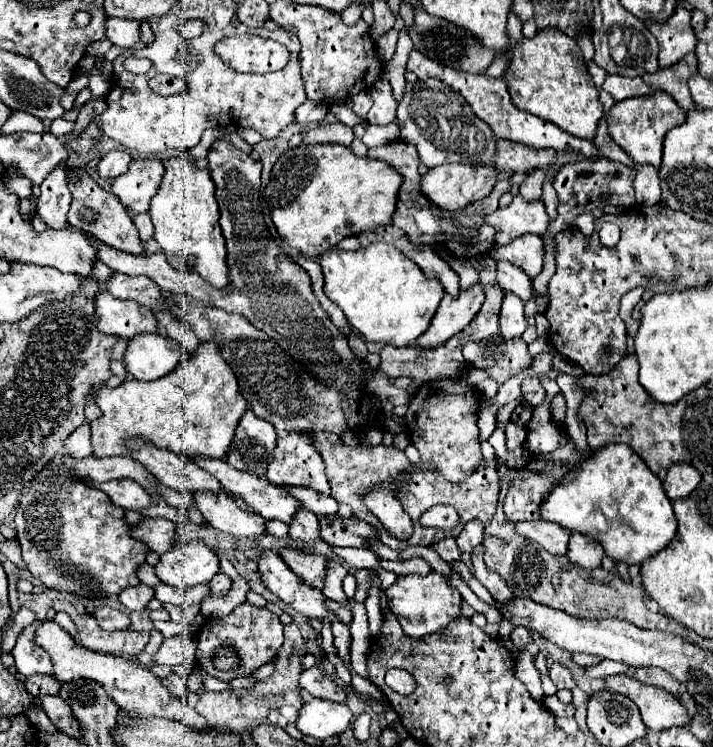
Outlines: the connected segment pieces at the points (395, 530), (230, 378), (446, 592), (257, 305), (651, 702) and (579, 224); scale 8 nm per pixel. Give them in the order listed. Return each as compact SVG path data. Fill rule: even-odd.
M375 489L365 497L367 509L381 521L381 525L389 531L389 535L405 541L413 533L411 517L401 509L401 503L395 499L391 489Z
M213 339L199 343L199 347L191 355L185 355L179 367L171 371L169 375L155 381L147 381L147 383L123 381L115 389L101 387L97 391L97 399L103 399L103 417L91 423L91 441L93 441L95 457L129 455L129 451L125 451L123 441L129 437L145 437L161 449L169 449L189 457L207 455L207 457L223 459L225 449L229 447L229 441L233 439L233 429L237 427L237 421L249 409L249 403L239 393L237 377L233 375L227 361L219 355L217 343Z
M431 571L425 577L421 577L421 575L399 577L389 589L385 589L385 593L387 593L389 609L393 611L393 615L401 623L405 635L409 635L413 639L419 639L429 633L437 633L439 629L447 627L453 619L457 619L461 613L459 591L449 585L447 577L443 577L435 571Z
M217 141L211 145L209 149L209 169L211 169L211 177L217 185L217 203L219 203L219 211L221 211L221 229L223 229L223 237L227 241L227 267L229 267L229 287L225 289L215 289L211 287L205 279L201 279L201 275L197 271L181 271L175 269L167 263L167 259L163 257L163 253L155 253L155 255L127 255L121 253L117 249L109 249L107 245L101 245L101 241L97 241L97 249L101 249L101 261L111 267L117 273L129 273L129 275L147 275L153 277L157 285L161 285L161 289L165 293L187 293L195 299L201 301L211 301L215 307L227 311L227 313L239 313L243 315L247 321L251 321L257 329L263 329L271 339L275 339L283 349L289 349L291 355L295 355L299 361L307 363L307 369L313 371L315 377L323 379L329 385L345 385L349 383L351 375L361 375L363 381L361 385L367 383L367 379L371 377L371 369L365 361L359 361L349 345L347 339L339 333L339 329L331 323L329 315L323 311L323 307L319 305L317 297L313 295L311 289L311 279L305 273L305 269L301 269L271 237L269 227L263 219L263 209L257 201L259 197L259 187L261 187L261 163L251 159L245 151L233 147L227 141Z
M613 675L605 679L607 689L629 697L641 711L643 723L651 731L663 731L671 727L685 727L691 723L687 709L665 689L643 685L629 675Z
M591 212L583 213L575 219L574 226L584 235L590 236L594 231L594 221L595 219Z

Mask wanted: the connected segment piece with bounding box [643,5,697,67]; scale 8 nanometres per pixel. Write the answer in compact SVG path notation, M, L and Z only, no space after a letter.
M677 5L675 13L667 21L643 21L643 25L659 41L659 67L673 65L685 53L691 53L697 45L695 31L689 27L691 13Z

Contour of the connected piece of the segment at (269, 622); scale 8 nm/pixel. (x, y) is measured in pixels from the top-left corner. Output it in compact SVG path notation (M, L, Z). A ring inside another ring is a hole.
M243 603L239 607L235 607L227 617L223 619L205 619L199 633L197 633L197 663L201 665L201 669L205 673L209 673L211 677L217 677L221 681L229 681L233 677L247 677L251 675L257 667L273 661L273 657L277 655L279 647L283 643L283 625L279 621L279 617L275 617L273 613L269 613L267 609L259 609L253 607L249 603ZM221 645L231 645L239 657L239 665L231 671L221 671L213 665L213 655Z

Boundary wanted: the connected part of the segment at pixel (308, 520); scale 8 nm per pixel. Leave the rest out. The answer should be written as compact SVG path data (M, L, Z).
M299 507L289 523L289 535L307 543L313 543L315 539L319 539L319 523L315 513L311 513L305 507Z

